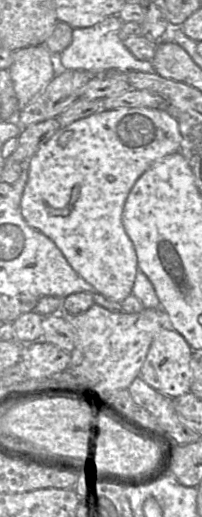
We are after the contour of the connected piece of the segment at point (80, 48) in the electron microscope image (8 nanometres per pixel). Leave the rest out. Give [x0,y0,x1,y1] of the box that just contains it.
[55,25,154,75]

